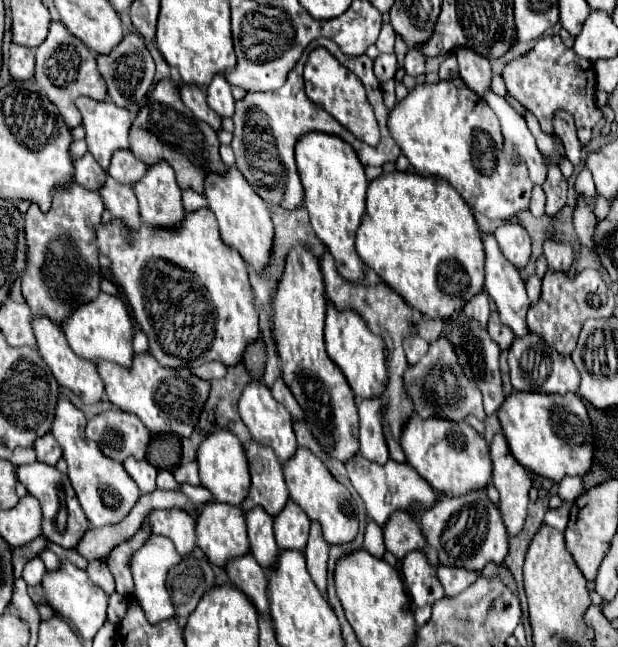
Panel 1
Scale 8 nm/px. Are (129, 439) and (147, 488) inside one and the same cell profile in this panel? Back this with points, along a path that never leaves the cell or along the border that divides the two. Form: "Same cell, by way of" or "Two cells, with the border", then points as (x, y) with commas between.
Two cells, with the border (123, 463), (130, 457), (133, 457), (135, 460), (146, 459)

